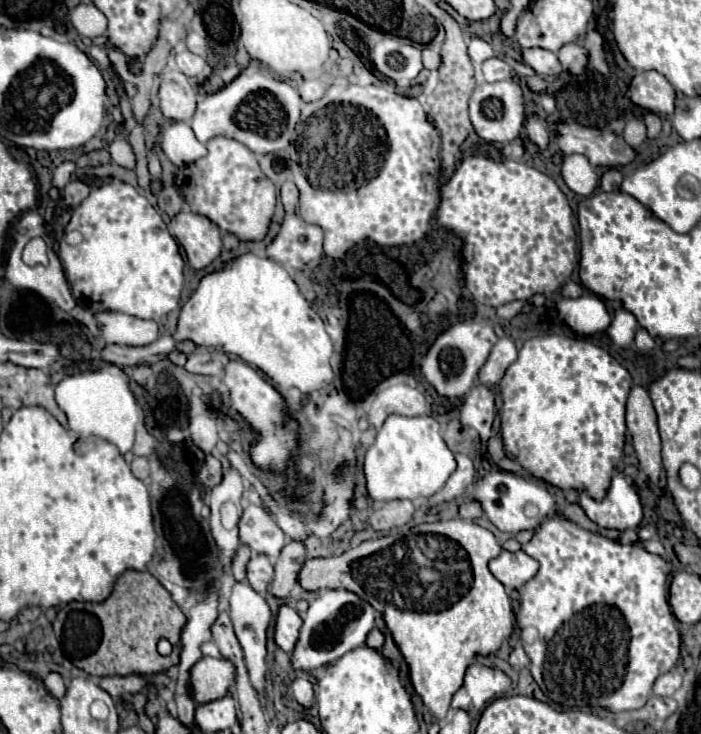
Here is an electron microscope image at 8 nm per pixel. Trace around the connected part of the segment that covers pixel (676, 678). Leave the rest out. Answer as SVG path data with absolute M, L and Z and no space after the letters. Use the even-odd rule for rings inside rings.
M671 670L671 672L667 672L667 674L663 674L663 676L659 676L659 678L655 680L655 684L653 684L653 694L655 694L655 696L673 696L675 690L679 690L681 680L683 680L681 674L679 674L677 670Z

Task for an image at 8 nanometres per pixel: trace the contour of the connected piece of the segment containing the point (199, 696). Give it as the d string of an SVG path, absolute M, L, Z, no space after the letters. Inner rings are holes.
M201 658L191 668L191 698L197 704L223 698L235 678L235 668L223 658Z

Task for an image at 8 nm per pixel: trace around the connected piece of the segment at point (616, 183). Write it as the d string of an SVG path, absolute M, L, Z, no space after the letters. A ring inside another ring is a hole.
M611 168L611 170L607 170L607 172L601 176L599 188L601 188L603 192L615 192L615 190L619 190L621 180L623 180L621 172L619 172L619 170L615 170L615 168Z

